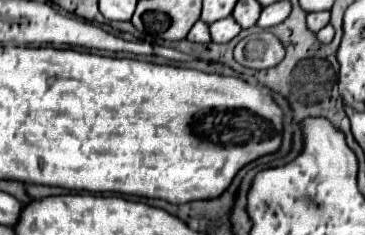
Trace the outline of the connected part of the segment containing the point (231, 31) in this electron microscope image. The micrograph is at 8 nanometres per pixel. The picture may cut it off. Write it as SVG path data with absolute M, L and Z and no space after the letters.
M233 17L219 19L217 23L211 25L211 41L215 43L229 43L233 37L237 37L241 31L239 23Z

